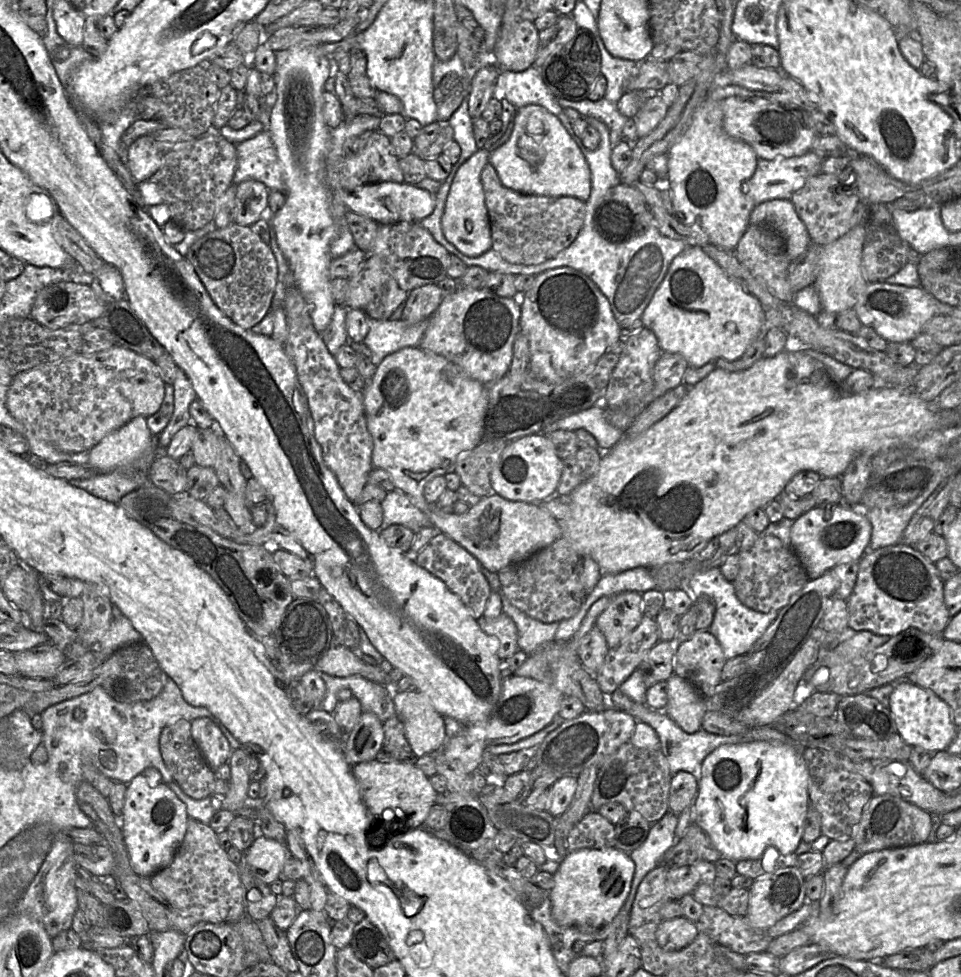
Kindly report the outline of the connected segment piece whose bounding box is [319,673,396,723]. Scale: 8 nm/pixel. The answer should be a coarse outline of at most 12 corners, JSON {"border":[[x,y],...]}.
{"border":[[319,674],[321,710],[332,714],[349,689],[382,723],[396,716],[394,692],[358,675]]}

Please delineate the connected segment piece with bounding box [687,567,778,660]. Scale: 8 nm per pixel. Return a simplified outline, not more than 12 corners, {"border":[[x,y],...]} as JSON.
{"border":[[719,567],[694,575],[687,591],[708,596],[708,631],[727,660],[745,655],[778,611],[742,604]]}

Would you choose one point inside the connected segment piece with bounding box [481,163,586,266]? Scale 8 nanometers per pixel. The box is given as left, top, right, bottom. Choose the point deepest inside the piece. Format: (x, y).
(527, 230)

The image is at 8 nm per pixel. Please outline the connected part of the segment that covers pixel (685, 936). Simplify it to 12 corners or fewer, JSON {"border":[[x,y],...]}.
{"border":[[685,917],[660,922],[656,940],[663,950],[689,945],[697,934]]}

